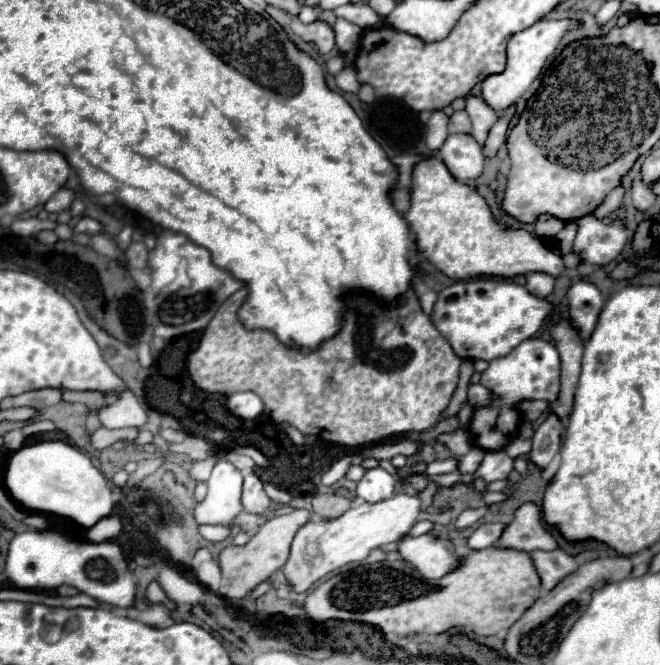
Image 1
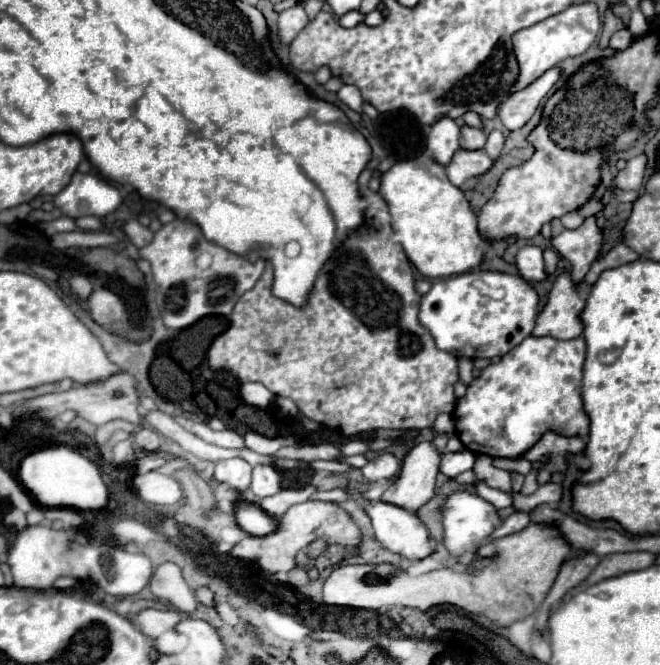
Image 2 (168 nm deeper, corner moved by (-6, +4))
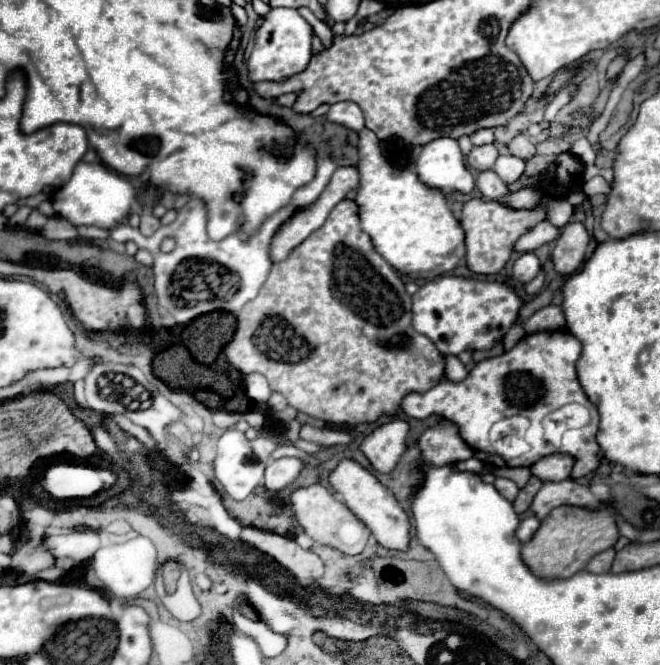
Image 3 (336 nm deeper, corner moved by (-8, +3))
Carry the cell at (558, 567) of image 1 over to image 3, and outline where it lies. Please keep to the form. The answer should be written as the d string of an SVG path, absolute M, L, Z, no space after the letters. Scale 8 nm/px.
M607 549L599 555L595 555L589 563L587 563L587 571L589 573L607 573L611 569L611 563L613 563L613 557L615 557L615 549Z

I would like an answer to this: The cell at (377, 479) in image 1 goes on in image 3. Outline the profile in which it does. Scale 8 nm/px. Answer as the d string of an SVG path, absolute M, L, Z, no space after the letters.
M395 419L379 429L375 429L363 443L361 443L361 451L363 455L371 461L373 469L377 473L391 473L401 455L405 453L407 445L407 431L409 425L403 419Z

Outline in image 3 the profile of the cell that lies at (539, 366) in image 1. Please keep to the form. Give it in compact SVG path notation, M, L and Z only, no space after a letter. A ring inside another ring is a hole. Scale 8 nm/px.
M569 331L525 335L509 353L477 363L465 381L451 383L443 379L441 385L429 389L429 393L407 395L401 409L415 419L439 415L453 421L463 441L473 451L499 455L509 467L531 467L535 461L555 451L571 453L575 457L571 477L585 477L599 465L599 445L595 441L599 415L577 379L575 363L579 357L581 341ZM567 403L585 405L591 411L591 423L585 429L567 433L561 445L555 447L543 437L543 419Z

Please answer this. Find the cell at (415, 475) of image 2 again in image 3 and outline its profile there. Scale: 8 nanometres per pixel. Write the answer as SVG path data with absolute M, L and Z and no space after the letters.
M447 419L427 429L419 437L419 451L421 451L421 457L435 467L449 465L451 461L457 461L457 459L473 457L473 449L465 445L465 441L459 435L459 429Z

